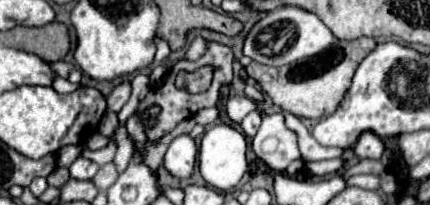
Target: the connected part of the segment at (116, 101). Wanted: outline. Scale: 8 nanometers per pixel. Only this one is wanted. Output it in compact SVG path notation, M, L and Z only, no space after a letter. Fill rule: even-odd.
M121 82L119 86L113 88L113 92L107 96L107 110L119 112L123 108L123 104L129 100L131 96L131 84L129 82Z

